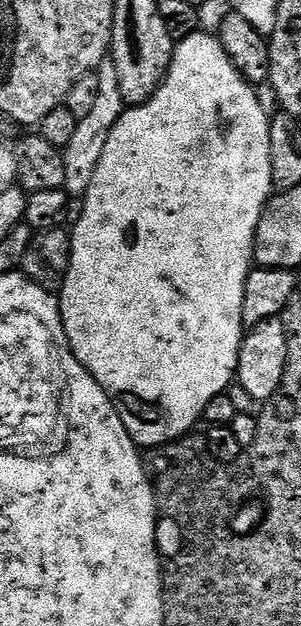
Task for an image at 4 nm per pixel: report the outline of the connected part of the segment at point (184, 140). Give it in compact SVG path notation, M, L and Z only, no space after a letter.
M199 31L188 35L175 44L170 70L160 88L143 105L127 108L116 127L112 127L108 143L104 143L104 151L100 155L96 175L92 175L92 183L80 201L82 210L70 233L70 262L58 297L62 326L66 332L66 342L70 344L70 352L94 376L96 383L100 383L116 415L120 415L120 423L124 423L128 435L139 447L166 445L187 436L193 430L190 428L203 420L208 403L216 396L225 394L236 377L238 348L242 346L244 336L244 283L252 268L254 232L256 223L260 223L262 208L272 196L270 117L261 99L254 93L257 93L255 86L245 81L232 67L213 32Z

